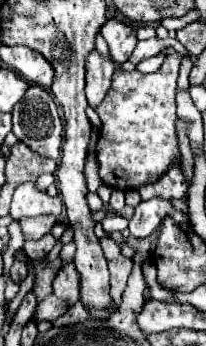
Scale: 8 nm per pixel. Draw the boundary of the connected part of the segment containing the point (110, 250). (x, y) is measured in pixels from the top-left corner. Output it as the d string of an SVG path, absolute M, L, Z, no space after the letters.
M102 238L100 242L102 242L102 250L108 258L108 268L110 268L110 296L114 304L118 306L122 302L122 292L126 290L126 280L132 270L132 258L126 258L114 240Z

